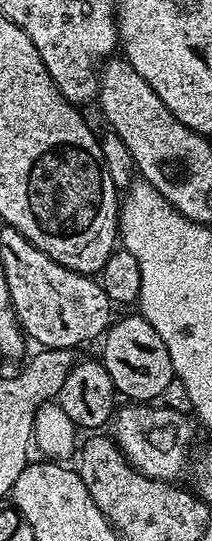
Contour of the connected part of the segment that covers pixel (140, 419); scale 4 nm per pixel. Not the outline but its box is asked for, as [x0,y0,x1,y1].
[112,403,195,482]

